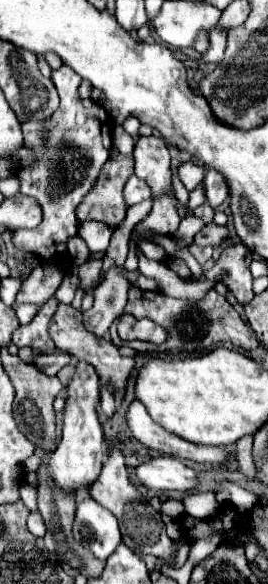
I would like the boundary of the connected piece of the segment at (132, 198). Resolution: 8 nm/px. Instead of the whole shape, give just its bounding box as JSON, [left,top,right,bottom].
[125,175,152,205]

